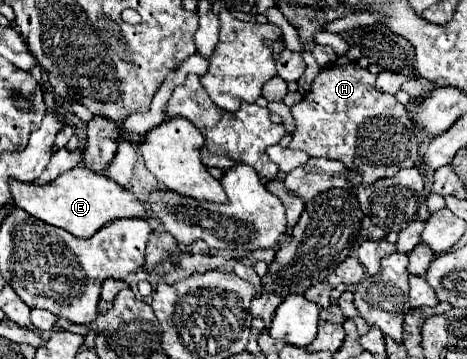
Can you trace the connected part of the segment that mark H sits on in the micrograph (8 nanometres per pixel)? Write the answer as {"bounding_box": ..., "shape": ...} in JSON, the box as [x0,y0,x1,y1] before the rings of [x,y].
{"bounding_box":[290,64,418,192],"shape":[[[332,64],[328,68],[322,68],[318,76],[312,82],[312,90],[290,108],[294,116],[294,138],[290,142],[292,150],[304,150],[310,156],[330,158],[342,162],[350,170],[350,188],[348,192],[356,192],[358,186],[370,186],[378,182],[380,178],[394,176],[404,166],[414,166],[418,162],[418,140],[416,140],[416,128],[412,126],[412,120],[408,118],[408,110],[392,96],[378,92],[374,88],[376,76],[370,74],[366,68],[352,64]]]}

